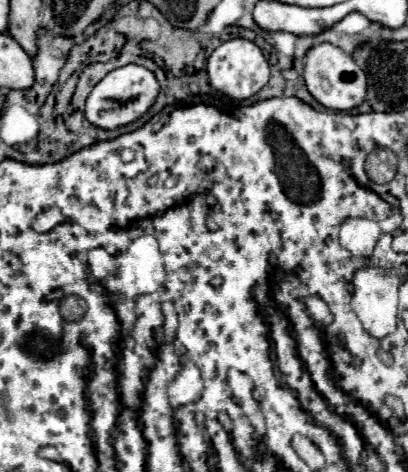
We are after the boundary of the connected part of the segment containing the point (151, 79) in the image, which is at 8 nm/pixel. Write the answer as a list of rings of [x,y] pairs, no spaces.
[[[128,64],[128,66],[116,68],[110,74],[106,74],[94,86],[92,94],[106,98],[106,100],[116,100],[120,104],[126,104],[138,98],[146,90],[160,90],[160,84],[154,72],[138,64]]]

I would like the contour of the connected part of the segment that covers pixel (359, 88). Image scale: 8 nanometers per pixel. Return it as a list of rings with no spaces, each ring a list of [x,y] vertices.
[[[318,44],[316,48],[308,50],[306,66],[304,66],[304,80],[306,80],[308,92],[312,94],[316,102],[320,102],[328,110],[340,110],[340,112],[348,112],[360,106],[368,90],[366,74],[360,70],[360,66],[354,62],[350,54],[346,54],[342,48],[334,44]]]

